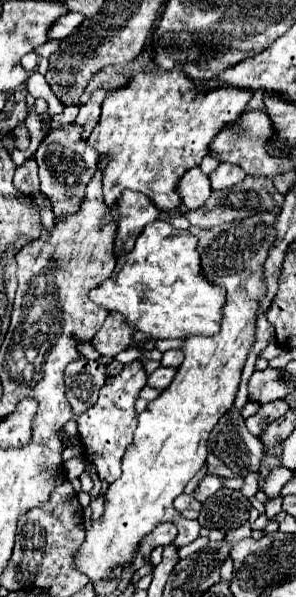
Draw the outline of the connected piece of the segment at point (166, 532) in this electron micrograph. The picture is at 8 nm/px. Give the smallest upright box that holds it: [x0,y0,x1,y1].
[139,523,177,561]

